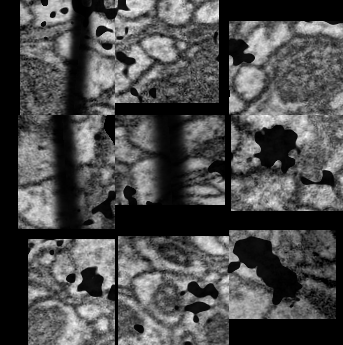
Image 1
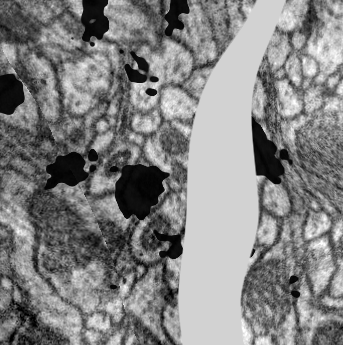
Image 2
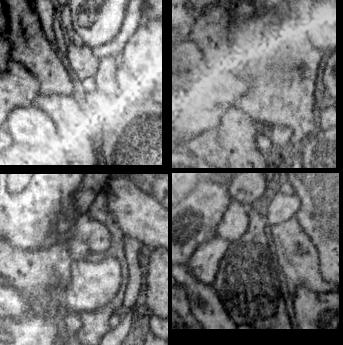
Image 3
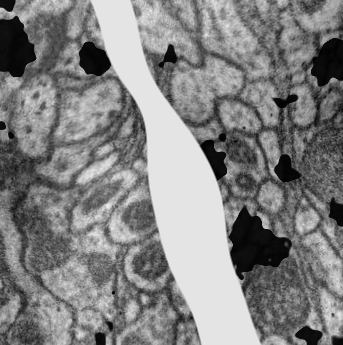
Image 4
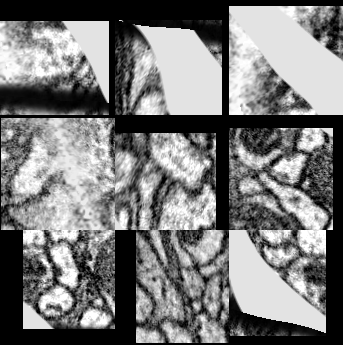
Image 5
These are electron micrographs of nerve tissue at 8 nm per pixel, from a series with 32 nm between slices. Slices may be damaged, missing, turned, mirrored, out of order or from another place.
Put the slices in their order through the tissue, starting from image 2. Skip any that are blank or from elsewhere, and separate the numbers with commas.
2, 4, 1, 3, 5

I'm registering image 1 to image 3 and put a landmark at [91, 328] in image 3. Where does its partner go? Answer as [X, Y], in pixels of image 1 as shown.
[319, 194]

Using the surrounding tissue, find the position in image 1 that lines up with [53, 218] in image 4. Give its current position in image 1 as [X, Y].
[263, 199]

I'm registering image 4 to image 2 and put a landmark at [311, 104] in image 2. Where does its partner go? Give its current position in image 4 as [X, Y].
[324, 115]

